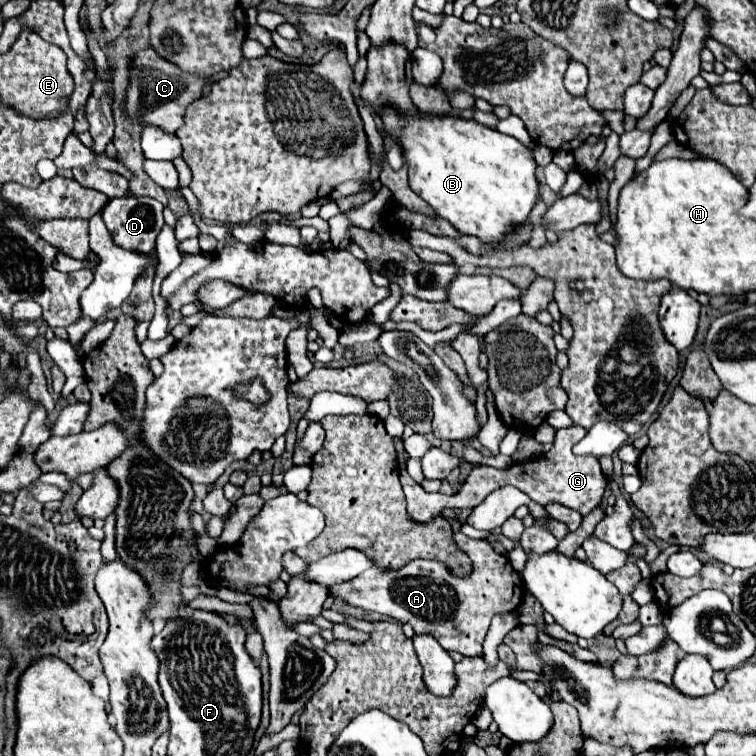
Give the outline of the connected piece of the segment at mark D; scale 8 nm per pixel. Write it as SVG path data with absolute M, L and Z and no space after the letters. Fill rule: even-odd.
M131 196L131 198L113 198L103 208L103 222L117 246L133 252L153 252L157 246L157 236L163 228L163 206L161 202L149 196Z

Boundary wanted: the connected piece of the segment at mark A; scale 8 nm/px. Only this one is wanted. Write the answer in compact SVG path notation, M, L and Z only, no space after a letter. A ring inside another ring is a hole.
M455 532L453 540L473 562L473 572L467 578L453 574L443 562L417 558L401 570L373 566L357 578L331 586L329 590L335 598L339 596L353 606L385 614L401 624L411 624L417 634L431 634L445 650L455 650L463 656L481 656L491 618L497 612L515 610L523 600L525 588L519 574L511 568L509 558L497 554L487 542L467 538L461 532Z

